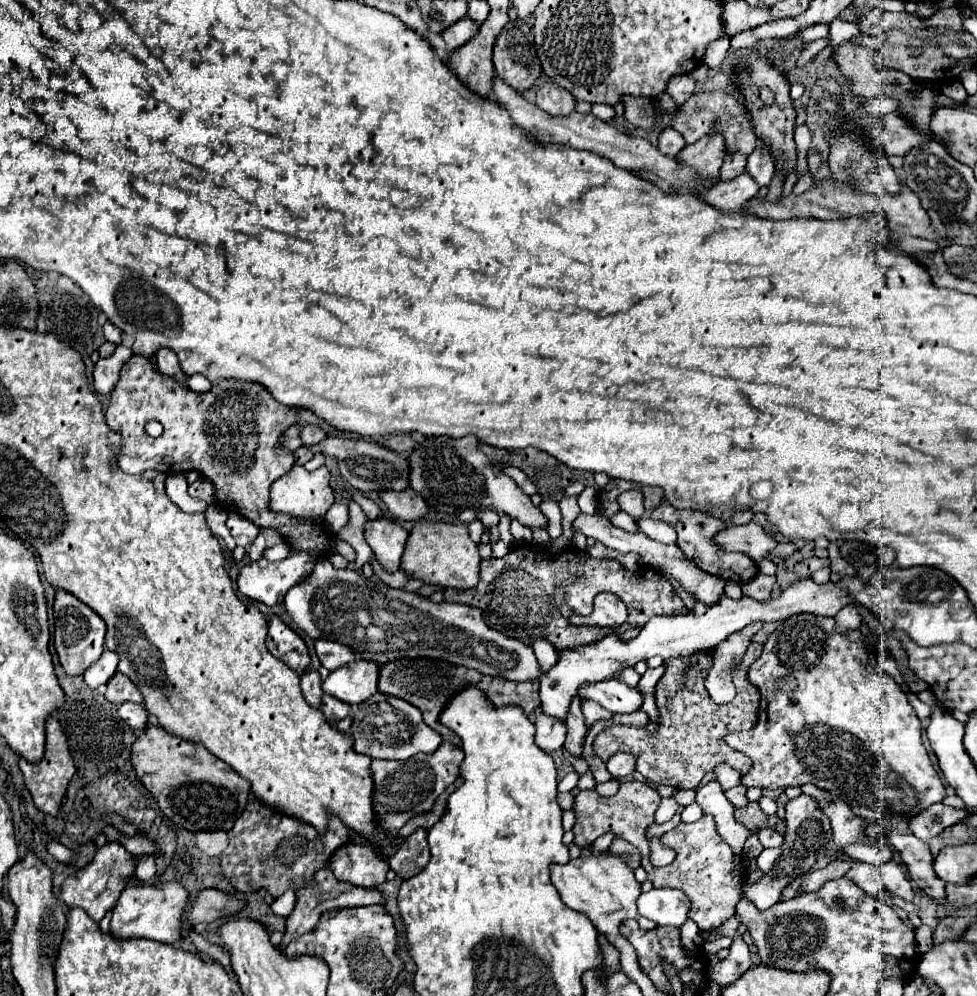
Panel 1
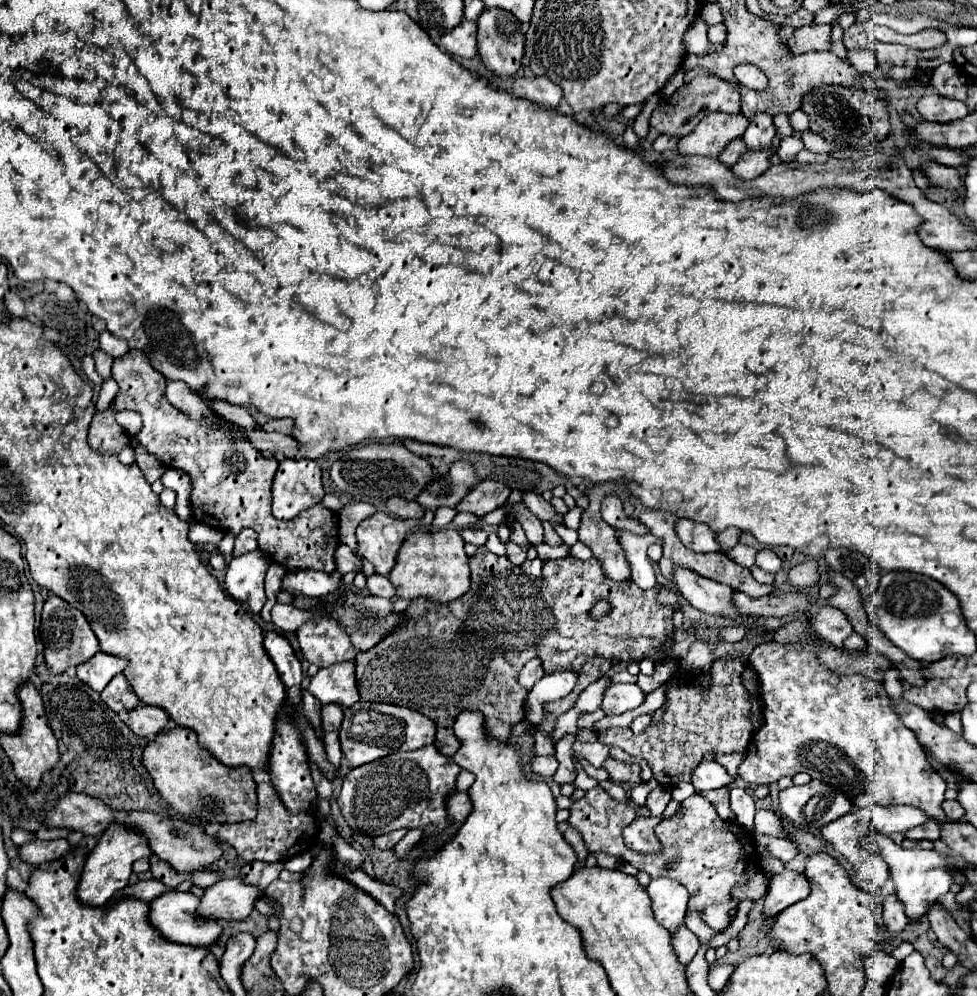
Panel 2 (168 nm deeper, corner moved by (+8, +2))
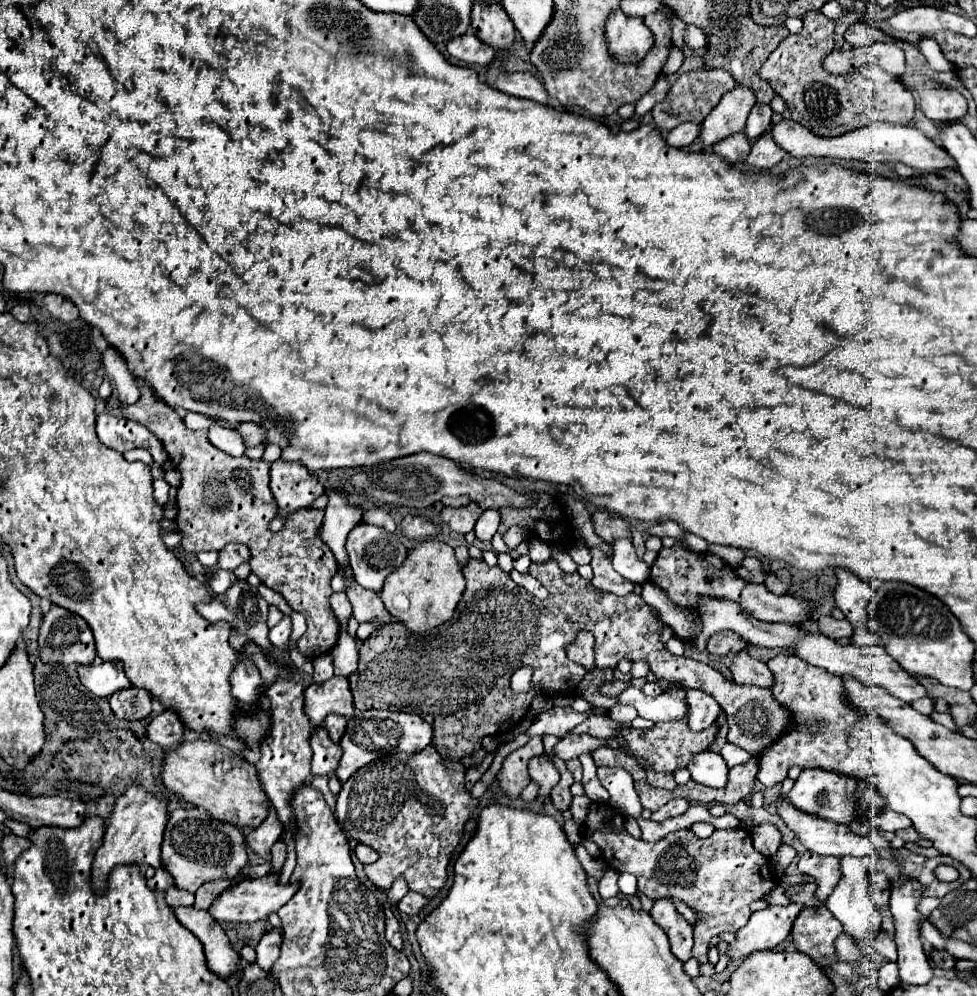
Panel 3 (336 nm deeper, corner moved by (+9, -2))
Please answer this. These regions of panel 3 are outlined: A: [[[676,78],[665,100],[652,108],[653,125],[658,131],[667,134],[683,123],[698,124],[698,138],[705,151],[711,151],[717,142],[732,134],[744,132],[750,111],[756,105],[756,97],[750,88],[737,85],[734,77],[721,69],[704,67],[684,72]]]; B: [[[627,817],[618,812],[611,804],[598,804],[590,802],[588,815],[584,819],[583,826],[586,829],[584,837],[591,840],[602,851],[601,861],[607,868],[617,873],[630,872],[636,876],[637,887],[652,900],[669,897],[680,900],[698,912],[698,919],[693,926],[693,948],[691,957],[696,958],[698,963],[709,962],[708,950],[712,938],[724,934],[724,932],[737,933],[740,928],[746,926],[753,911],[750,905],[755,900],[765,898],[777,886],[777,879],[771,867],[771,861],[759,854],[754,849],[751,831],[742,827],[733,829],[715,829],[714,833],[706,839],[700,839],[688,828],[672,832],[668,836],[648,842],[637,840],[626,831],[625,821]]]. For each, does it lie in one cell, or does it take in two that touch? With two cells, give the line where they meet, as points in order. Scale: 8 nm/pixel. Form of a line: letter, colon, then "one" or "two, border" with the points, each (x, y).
A: two, border (736, 84), (733, 89), (717, 102), (700, 124)
B: one

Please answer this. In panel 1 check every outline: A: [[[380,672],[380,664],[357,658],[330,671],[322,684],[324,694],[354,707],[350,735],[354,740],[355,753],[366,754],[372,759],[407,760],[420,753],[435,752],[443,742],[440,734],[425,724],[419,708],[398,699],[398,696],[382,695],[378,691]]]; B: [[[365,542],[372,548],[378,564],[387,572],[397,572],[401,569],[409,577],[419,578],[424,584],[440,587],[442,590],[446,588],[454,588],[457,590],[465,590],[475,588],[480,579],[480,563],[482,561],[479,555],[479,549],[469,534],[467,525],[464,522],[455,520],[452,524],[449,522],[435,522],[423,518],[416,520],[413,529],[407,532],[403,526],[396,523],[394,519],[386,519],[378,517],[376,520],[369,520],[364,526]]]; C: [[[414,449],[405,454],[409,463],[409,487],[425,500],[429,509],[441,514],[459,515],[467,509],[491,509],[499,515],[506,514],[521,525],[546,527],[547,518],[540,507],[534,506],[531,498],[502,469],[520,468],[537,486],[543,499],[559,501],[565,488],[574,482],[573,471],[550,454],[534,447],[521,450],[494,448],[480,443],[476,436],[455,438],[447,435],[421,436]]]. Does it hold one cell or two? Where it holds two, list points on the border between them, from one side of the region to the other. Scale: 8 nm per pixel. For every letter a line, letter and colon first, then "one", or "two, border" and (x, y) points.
A: two, border (377, 690), (365, 699), (353, 706)
B: two, border (410, 532), (402, 551), (400, 568)
C: two, border (479, 442), (477, 446), (495, 466), (501, 469)

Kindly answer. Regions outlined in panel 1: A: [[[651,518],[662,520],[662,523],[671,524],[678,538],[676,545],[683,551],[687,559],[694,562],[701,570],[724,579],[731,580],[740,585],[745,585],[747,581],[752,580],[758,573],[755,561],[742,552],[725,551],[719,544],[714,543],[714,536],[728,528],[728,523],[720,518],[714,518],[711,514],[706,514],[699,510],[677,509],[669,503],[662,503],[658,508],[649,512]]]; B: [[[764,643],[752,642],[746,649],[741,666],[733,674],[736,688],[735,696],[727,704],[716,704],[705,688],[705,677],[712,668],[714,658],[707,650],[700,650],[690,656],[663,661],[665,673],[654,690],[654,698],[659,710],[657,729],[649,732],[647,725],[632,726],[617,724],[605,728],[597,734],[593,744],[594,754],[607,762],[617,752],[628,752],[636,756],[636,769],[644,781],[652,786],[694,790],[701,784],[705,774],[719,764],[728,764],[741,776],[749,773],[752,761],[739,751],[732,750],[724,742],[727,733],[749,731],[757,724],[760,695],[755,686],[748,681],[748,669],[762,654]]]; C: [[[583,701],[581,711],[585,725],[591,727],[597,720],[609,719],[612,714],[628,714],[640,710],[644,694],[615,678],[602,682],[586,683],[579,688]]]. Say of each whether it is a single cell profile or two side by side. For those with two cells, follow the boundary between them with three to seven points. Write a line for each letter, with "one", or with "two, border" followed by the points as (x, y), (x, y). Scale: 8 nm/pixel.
A: one
B: one
C: two, border (585, 700), (595, 701), (612, 713)

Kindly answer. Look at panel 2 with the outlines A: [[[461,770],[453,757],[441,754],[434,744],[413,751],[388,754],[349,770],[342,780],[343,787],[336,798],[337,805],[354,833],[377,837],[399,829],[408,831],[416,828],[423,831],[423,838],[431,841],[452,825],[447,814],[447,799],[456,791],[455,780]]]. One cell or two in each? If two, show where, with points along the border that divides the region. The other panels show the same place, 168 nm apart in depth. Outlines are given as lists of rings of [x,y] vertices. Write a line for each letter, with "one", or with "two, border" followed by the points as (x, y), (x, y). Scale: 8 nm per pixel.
A: one

